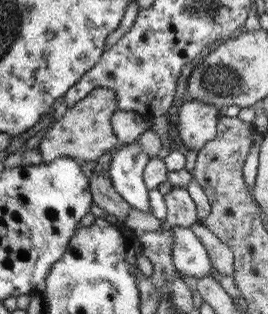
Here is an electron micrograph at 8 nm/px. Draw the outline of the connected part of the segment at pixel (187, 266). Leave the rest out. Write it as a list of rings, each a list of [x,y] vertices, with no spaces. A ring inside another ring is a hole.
[[[172,227],[174,237],[174,267],[178,275],[204,279],[212,275],[212,263],[208,259],[210,251],[198,243],[190,229]]]

